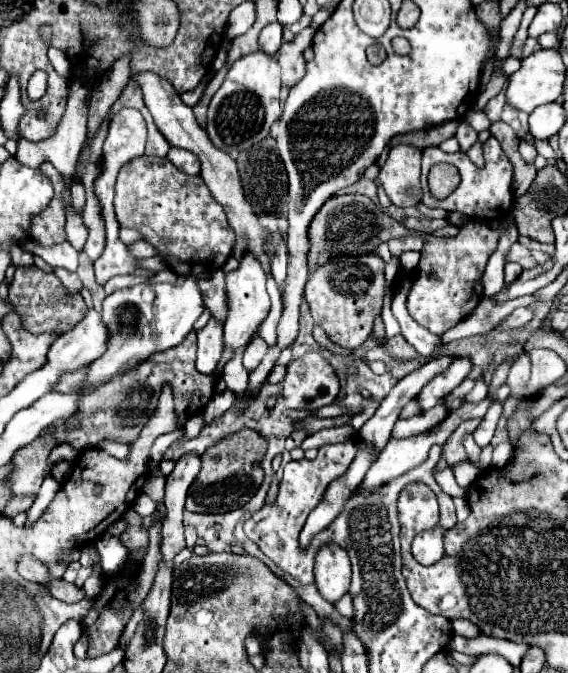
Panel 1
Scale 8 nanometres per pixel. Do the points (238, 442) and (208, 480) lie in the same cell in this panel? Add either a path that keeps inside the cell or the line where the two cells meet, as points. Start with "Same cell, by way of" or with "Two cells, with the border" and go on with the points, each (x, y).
Same cell, by way of (234, 467)

